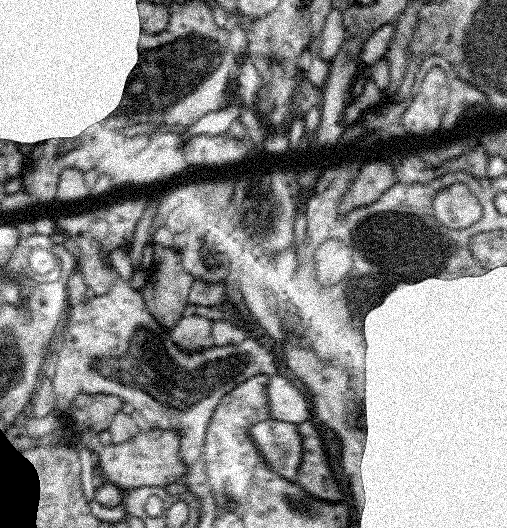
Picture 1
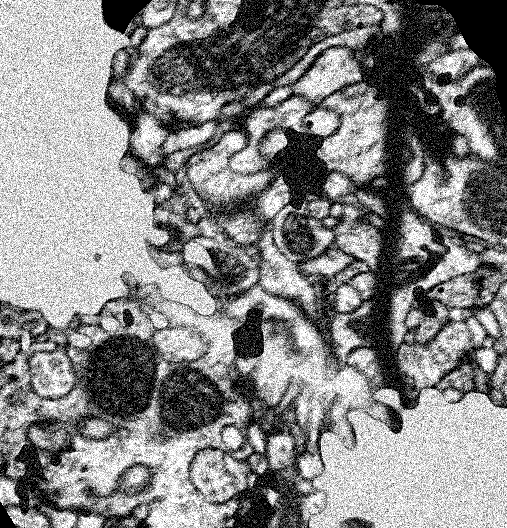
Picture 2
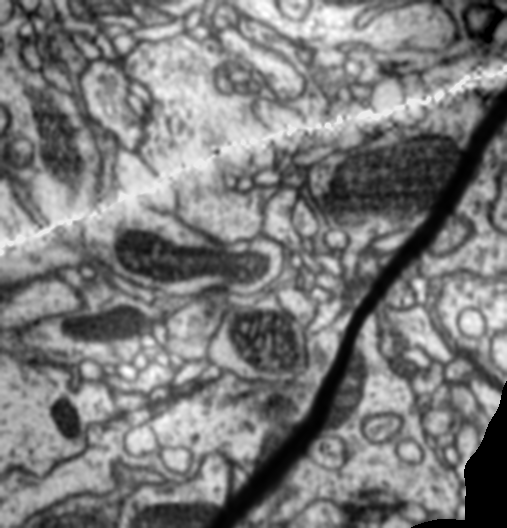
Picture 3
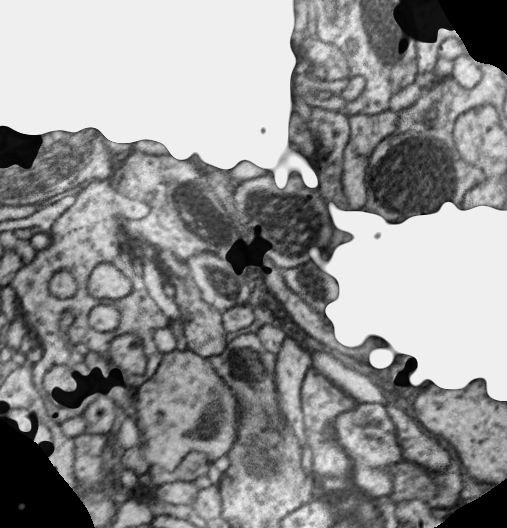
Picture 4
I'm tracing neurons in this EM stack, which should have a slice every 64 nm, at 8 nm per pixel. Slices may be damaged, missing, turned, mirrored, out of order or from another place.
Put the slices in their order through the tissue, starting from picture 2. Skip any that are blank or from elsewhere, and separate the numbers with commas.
2, 1, 4, 3

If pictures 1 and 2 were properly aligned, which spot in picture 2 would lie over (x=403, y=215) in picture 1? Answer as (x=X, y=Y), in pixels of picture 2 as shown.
(x=94, y=351)

